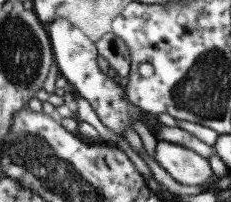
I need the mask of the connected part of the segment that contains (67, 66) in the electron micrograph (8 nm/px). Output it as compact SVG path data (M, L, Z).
M55 19L55 21L46 29L51 49L53 52L56 66L59 70L60 79L65 79L67 84L73 87L76 94L82 99L86 99L91 105L98 119L107 127L109 131L121 136L124 140L123 130L132 127L131 121L144 118L140 115L140 109L132 103L128 103L124 94L124 86L118 84L117 79L111 74L102 74L96 62L97 52L95 45L92 44L79 29L75 29L65 19Z

